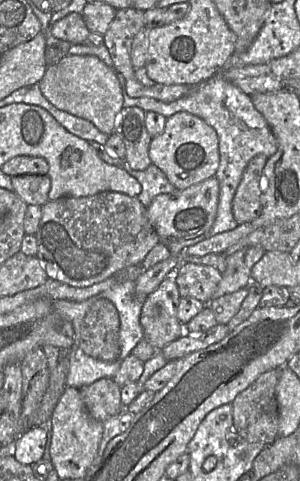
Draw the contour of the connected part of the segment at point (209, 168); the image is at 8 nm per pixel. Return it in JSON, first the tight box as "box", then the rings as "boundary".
{"box":[149,112,220,190],"boundary":[[[177,112],[167,117],[164,130],[152,137],[149,157],[177,190],[184,190],[214,177],[220,163],[217,132],[200,117],[189,112]]]}

